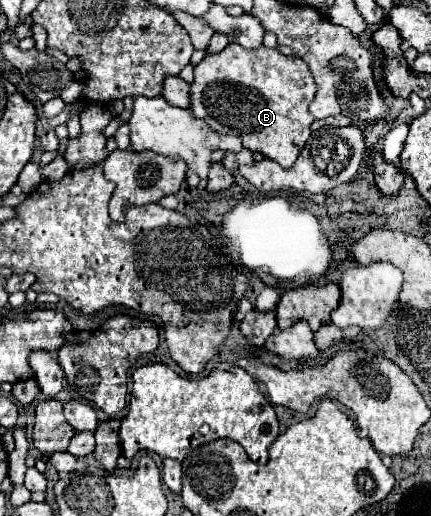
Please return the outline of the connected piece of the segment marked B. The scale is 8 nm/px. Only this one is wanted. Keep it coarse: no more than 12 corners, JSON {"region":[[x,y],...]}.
{"region":[[231,42],[191,110],[291,168],[313,116],[305,60]]}

